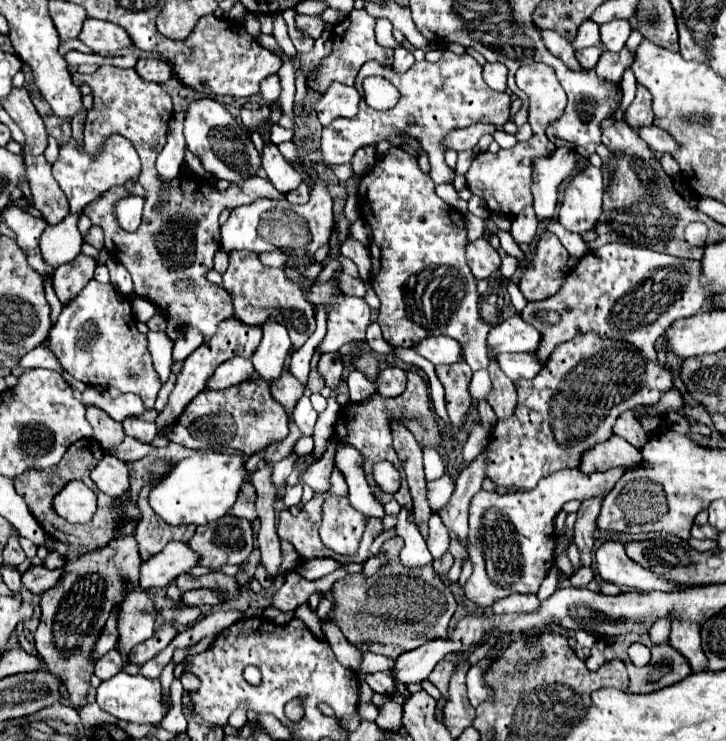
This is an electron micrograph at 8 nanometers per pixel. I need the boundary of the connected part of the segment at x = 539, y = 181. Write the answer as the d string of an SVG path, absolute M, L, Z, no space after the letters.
M556 147L552 155L532 159L532 199L538 221L548 221L556 211L558 185L576 173L576 157L568 147Z

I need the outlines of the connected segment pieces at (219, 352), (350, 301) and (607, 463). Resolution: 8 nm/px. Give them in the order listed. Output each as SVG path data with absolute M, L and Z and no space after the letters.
M230 317L230 319L224 319L224 321L220 323L218 331L216 331L208 341L204 341L192 355L188 355L188 359L184 361L184 371L178 375L178 381L176 381L176 385L174 385L170 397L168 397L166 407L164 407L162 413L156 417L156 427L158 427L158 431L164 431L166 427L170 427L170 425L174 423L174 419L184 411L184 407L186 407L200 391L206 389L208 379L214 375L214 371L216 371L216 367L218 367L220 363L224 363L224 361L228 361L228 359L232 359L232 357L236 357L236 355L240 355L240 357L250 357L250 355L256 351L260 339L262 339L262 329L260 329L260 327L248 327L246 323L240 323L238 319L232 319L232 317Z
M328 279L326 283L313 285L308 295L310 302L315 305L324 305L326 307L326 319L328 319L328 333L316 347L316 351L322 354L338 350L345 344L362 343L366 339L366 327L370 325L370 307L362 297L348 297L342 295L336 287L334 281Z
M612 435L608 441L598 443L592 451L584 453L584 459L580 463L580 471L584 473L596 473L596 471L608 471L612 467L622 467L624 471L646 467L646 459L642 457L642 451L632 447L622 437Z

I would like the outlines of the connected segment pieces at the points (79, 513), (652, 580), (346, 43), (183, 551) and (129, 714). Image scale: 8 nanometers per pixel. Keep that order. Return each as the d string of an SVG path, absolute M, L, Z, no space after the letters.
M70 481L52 499L52 509L68 523L88 523L96 513L96 495L82 481Z
M606 541L596 551L596 563L598 563L598 575L602 581L620 585L622 589L630 591L676 591L676 583L664 579L662 575L656 575L632 559L628 559L622 543Z
M354 9L352 15L348 15L348 17L340 23L340 33L334 35L330 57L324 59L322 67L312 75L312 79L308 81L308 85L310 85L314 91L324 93L332 81L340 81L340 83L344 83L344 85L354 85L354 79L356 79L360 67L362 67L366 61L380 61L382 65L392 65L392 53L394 53L394 51L376 43L374 25L376 25L376 19L374 19L372 15L368 15L364 9L362 9L362 11Z
M170 541L162 553L158 553L150 561L142 563L140 587L142 589L166 587L178 575L188 573L192 567L196 567L198 561L200 561L200 555L196 551L192 551L188 543Z
M120 671L112 679L102 681L102 685L98 687L96 701L110 715L116 715L118 719L124 719L124 721L130 721L130 723L158 725L164 719L164 715L168 713L160 679L148 679L140 673L138 675L128 675L126 671Z

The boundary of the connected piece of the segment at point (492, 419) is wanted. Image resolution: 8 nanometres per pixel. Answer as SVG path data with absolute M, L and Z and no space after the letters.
M480 401L480 403L478 403L478 413L480 413L480 423L482 423L482 427L484 427L486 431L492 431L492 427L494 427L496 421L498 421L498 417L496 417L494 411L492 411L492 407L488 407L486 401Z

